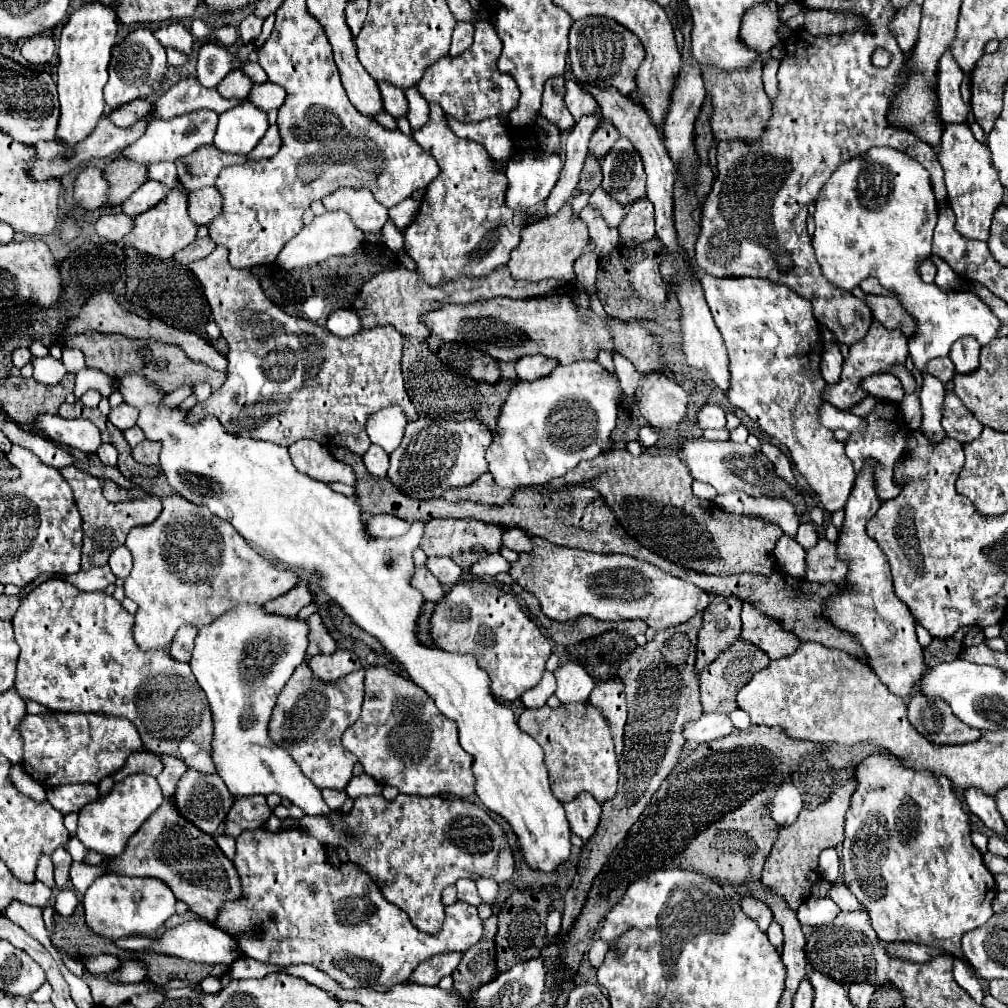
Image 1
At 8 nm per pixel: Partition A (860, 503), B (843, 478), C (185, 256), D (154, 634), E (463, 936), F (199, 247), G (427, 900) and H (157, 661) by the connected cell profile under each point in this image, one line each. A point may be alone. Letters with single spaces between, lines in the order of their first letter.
A
B
C F
D
E
G
H

